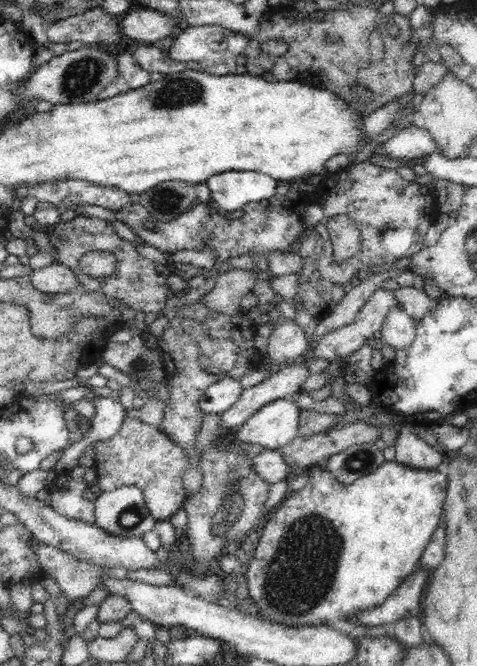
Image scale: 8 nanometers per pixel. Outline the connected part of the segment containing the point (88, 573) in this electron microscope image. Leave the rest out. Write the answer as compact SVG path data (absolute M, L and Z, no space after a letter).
M28 539L38 557L40 570L56 579L68 599L82 598L94 590L104 577L122 578L126 570L107 568L92 562L78 560L59 548Z

